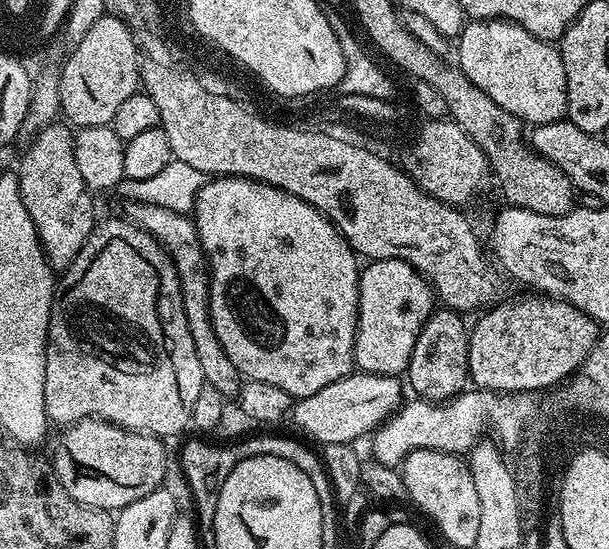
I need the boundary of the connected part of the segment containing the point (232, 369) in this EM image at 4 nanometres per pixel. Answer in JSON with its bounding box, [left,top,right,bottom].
[125,202,240,397]

